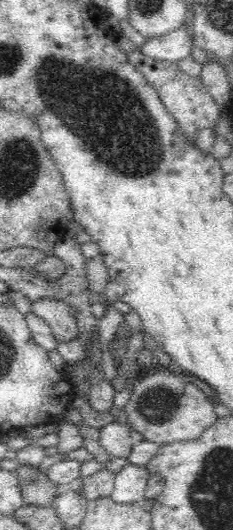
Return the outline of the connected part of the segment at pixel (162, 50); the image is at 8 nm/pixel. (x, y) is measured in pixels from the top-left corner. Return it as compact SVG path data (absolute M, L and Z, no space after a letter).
M184 22L180 28L172 32L151 39L146 38L146 42L141 46L140 52L156 60L163 60L169 63L186 60L192 54L194 40L190 30L185 26Z

